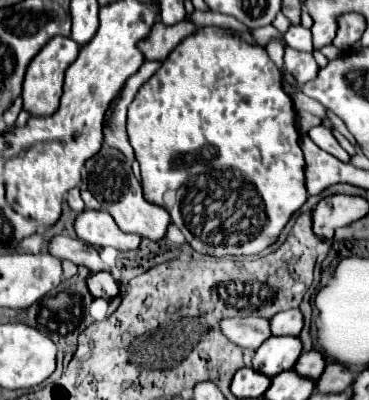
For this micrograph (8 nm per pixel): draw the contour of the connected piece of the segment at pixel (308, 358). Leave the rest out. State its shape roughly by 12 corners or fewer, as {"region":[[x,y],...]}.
{"region":[[319,350],[303,352],[295,370],[317,380],[325,370],[325,358]]}

